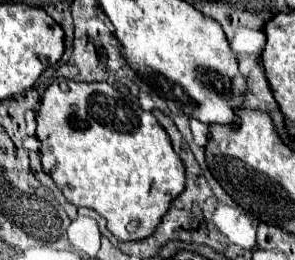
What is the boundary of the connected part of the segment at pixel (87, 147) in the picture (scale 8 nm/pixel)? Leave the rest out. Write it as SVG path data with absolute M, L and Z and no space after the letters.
M57 78L53 80L53 84L45 90L43 98L41 98L41 110L37 112L37 138L41 140L41 162L43 168L53 176L53 180L57 182L57 186L63 190L65 198L75 204L75 206L85 206L85 208L93 208L97 214L101 214L107 220L107 228L109 232L113 232L113 236L121 242L131 242L131 240L143 240L147 236L151 236L157 228L157 224L161 222L161 218L165 216L165 212L169 210L171 202L185 190L185 164L181 162L181 158L175 154L173 146L171 146L171 138L167 136L165 128L157 122L157 118L151 112L141 110L141 106L129 98L123 98L119 90L115 90L111 84L107 82L73 82L73 80L65 80L65 78Z

